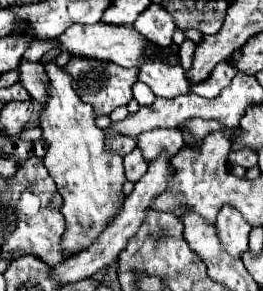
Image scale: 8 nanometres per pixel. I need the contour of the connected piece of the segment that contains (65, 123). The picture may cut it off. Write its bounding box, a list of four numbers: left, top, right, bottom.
[40,61,124,255]

